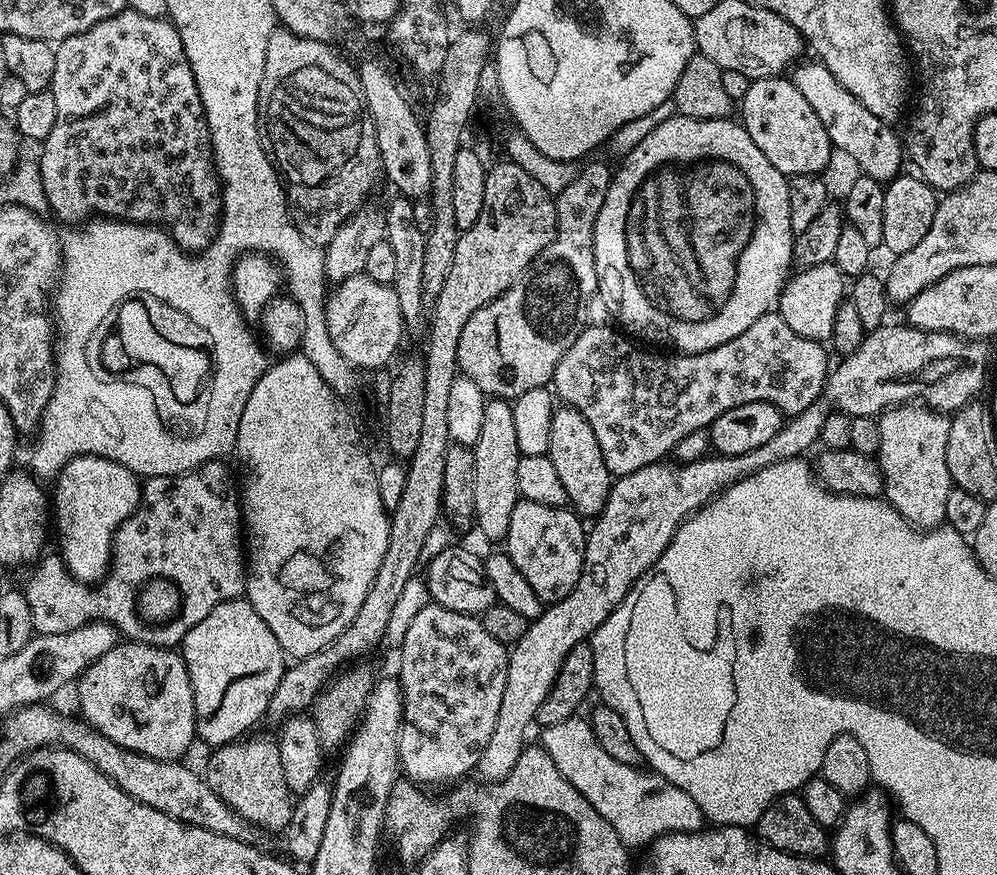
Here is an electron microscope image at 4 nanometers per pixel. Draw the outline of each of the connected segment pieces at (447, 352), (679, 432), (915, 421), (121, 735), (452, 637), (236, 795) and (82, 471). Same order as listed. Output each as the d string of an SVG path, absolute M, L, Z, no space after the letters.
M511 162L496 164L487 169L486 195L482 202L482 211L478 213L478 222L470 226L470 230L460 233L458 246L454 246L454 262L450 266L450 274L446 274L446 282L442 286L442 294L431 305L432 325L428 328L428 356L423 357L424 373L426 374L426 398L422 398L422 432L419 435L417 449L406 464L406 486L402 486L402 498L398 498L396 507L390 512L390 538L386 546L386 554L382 557L382 566L378 566L378 574L366 593L366 599L362 601L362 607L358 614L354 614L354 622L338 634L338 638L332 644L328 644L322 650L314 654L297 659L289 663L282 674L282 682L278 682L278 690L270 698L270 706L267 715L273 716L279 722L304 714L313 707L317 696L327 686L328 681L341 671L345 666L364 658L367 652L372 652L376 647L384 644L386 626L390 623L390 617L398 597L416 575L416 564L421 563L422 545L425 537L433 529L442 516L441 502L443 500L443 474L445 473L446 452L450 445L450 426L446 426L446 413L450 399L450 386L454 386L458 375L456 366L456 337L462 334L466 322L483 304L488 304L494 298L506 291L510 285L519 278L521 272L527 272L528 268L536 261L540 251L546 247L556 236L556 201L553 193L547 192L522 166Z
M776 310L767 312L758 318L758 322L742 330L738 338L722 342L722 346L714 346L705 352L672 356L647 352L644 349L647 347L641 346L623 331L615 327L607 328L604 324L594 324L585 326L578 338L574 338L570 350L562 354L552 375L551 387L559 399L560 396L564 399L561 401L567 407L578 410L578 414L590 422L590 430L594 430L594 438L598 438L602 458L613 477L634 474L634 470L642 470L642 466L661 463L667 457L664 455L676 449L678 442L686 435L707 429L714 418L718 418L718 414L743 404L761 400L770 402L785 417L802 414L806 406L824 395L824 385L828 383L829 349L819 340L794 334L794 330L782 322Z
M920 402L897 404L879 417L882 442L878 459L884 475L883 499L909 524L921 529L945 523L946 498L953 488L946 470L946 442L950 442L951 419Z
M120 642L106 650L75 681L76 696L80 699L79 715L101 732L110 742L122 746L127 752L137 752L155 760L179 761L192 743L197 743L196 707L188 668L179 651L135 642Z
M430 602L414 617L402 646L398 649L400 672L398 679L404 703L404 721L398 738L400 767L407 779L429 786L435 780L460 782L467 772L475 769L480 751L494 734L494 722L498 722L498 709L506 690L509 649L498 638L490 638L482 630L479 619L458 618L443 606Z
M256 735L219 745L208 760L206 779L214 794L218 794L218 798L222 798L222 802L226 802L226 806L234 809L242 819L249 820L265 833L280 834L290 822L294 796L282 774L279 743L272 741L271 744L266 737Z
M75 456L66 462L54 480L56 493L50 496L54 509L54 536L60 539L59 555L75 580L99 582L112 559L116 527L140 504L141 481L126 466L105 456Z

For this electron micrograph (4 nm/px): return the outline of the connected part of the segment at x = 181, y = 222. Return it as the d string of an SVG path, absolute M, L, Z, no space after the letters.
M125 10L98 22L98 26L90 26L82 34L74 34L70 38L59 41L55 45L54 78L51 91L58 115L54 122L54 130L42 142L44 148L38 155L40 177L44 193L48 199L48 208L68 226L79 226L89 218L115 218L132 220L135 224L154 224L164 229L181 250L203 250L216 239L216 229L220 227L220 193L214 161L212 158L212 135L208 129L208 116L204 112L202 98L198 94L198 86L194 82L194 70L190 70L190 62L186 58L186 50L182 38L172 21L167 18L146 18L146 14L138 14Z

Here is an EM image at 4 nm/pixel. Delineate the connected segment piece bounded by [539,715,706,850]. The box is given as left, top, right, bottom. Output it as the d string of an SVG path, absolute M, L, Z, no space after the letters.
M574 715L566 722L544 728L541 733L539 743L546 754L554 758L554 766L562 770L562 778L566 778L566 782L570 782L570 786L574 786L574 790L578 790L578 794L582 794L586 802L610 822L612 829L620 835L620 841L629 849L636 850L639 844L647 846L671 832L698 832L705 827L698 802L694 802L686 790L678 790L678 786L651 770L626 766L610 758L610 754L598 746L598 738L594 738L587 719Z

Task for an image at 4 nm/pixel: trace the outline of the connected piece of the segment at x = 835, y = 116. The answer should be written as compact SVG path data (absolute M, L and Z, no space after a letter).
M811 59L797 63L791 69L790 79L806 97L806 102L810 102L822 126L826 126L826 134L832 139L833 149L837 153L845 152L860 167L859 171L863 175L875 180L887 182L901 175L902 140L899 135L896 137L893 125L870 114L870 110L866 110L866 106L862 106L862 102L858 102L858 98L854 98L854 94L850 94L850 90L846 90L846 86L842 86L842 82L838 82L838 78L834 78L834 74L830 74L830 70L826 70L819 59Z

